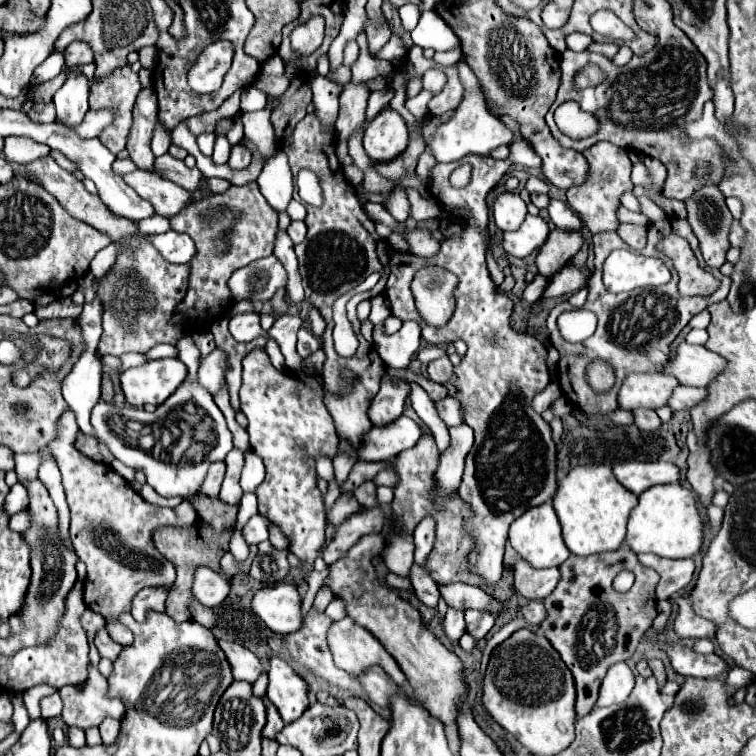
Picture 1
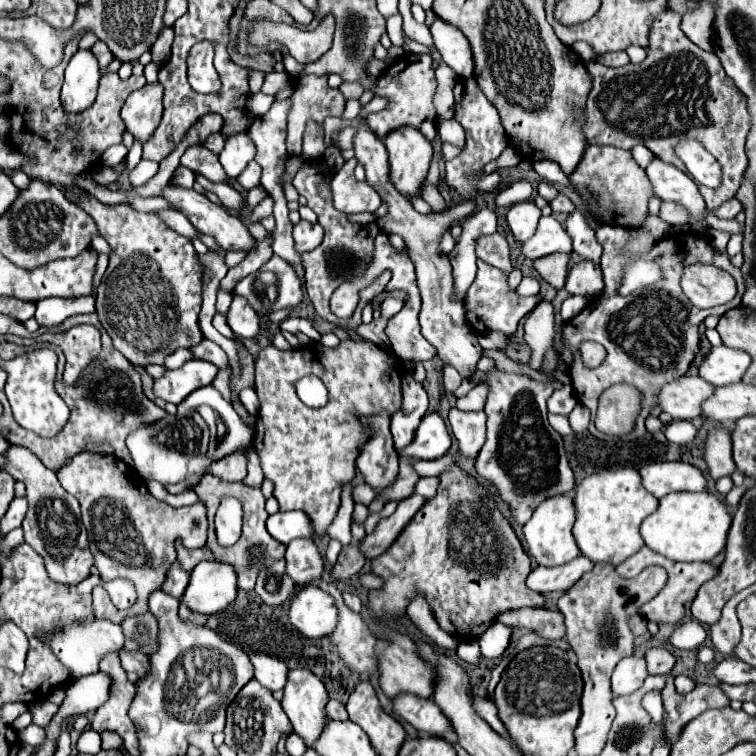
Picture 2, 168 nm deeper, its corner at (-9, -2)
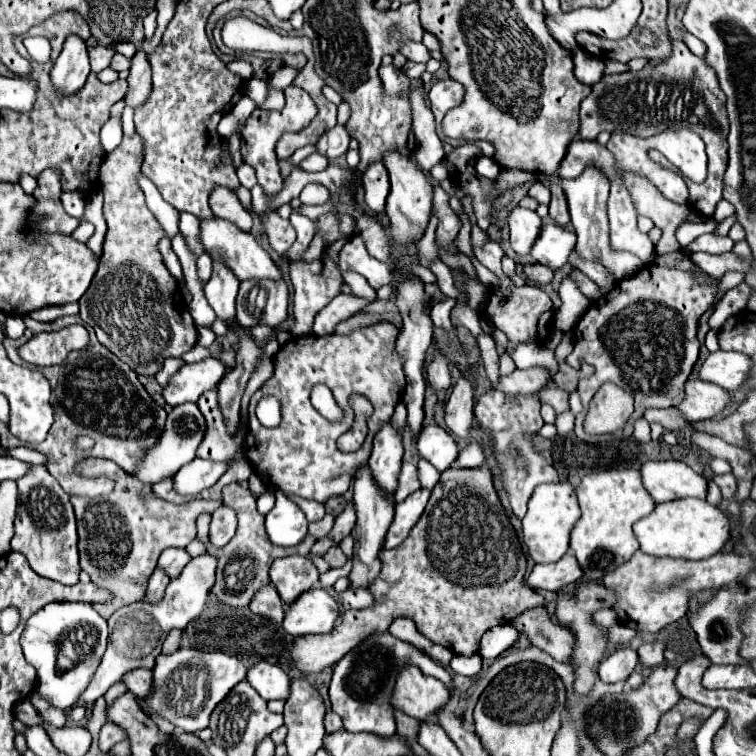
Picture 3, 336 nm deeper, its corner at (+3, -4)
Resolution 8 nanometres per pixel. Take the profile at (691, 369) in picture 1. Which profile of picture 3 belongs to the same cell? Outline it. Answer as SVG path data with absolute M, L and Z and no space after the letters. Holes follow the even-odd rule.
M718 350L706 358L700 370L700 378L708 382L716 382L726 390L736 392L750 378L752 360L740 352L724 352Z

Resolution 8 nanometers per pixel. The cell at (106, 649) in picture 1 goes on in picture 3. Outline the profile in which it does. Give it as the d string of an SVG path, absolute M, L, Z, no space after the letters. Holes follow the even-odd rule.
M132 670L132 672L124 674L124 684L138 698L148 698L148 694L152 694L152 678L150 676L152 676L150 670Z

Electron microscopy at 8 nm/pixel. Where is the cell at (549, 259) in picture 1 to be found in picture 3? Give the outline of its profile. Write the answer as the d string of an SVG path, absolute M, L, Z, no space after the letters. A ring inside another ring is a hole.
M526 264L524 274L530 282L534 282L538 286L544 286L544 284L552 282L552 272L546 266L540 266L540 264Z

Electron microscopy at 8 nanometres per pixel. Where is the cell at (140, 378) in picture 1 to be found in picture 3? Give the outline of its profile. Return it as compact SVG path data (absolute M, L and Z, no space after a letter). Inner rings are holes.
M206 358L196 364L184 364L164 388L164 398L170 406L196 402L204 392L214 390L224 374L226 366L218 358Z

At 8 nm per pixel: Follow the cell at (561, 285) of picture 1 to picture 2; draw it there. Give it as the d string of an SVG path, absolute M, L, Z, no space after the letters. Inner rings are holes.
M582 260L578 262L568 278L566 278L566 290L568 294L578 294L578 296L596 296L604 288L604 276L602 268L596 262Z

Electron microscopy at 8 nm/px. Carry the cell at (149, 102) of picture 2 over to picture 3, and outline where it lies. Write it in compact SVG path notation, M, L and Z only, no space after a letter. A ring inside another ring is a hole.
M138 46L138 50L130 62L132 62L132 66L130 66L130 74L128 74L128 94L124 100L132 108L138 108L144 102L144 98L148 98L148 94L152 92L148 56L142 50L142 46Z

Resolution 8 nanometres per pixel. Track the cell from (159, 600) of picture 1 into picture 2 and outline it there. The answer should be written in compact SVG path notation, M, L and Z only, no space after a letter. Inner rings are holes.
M172 564L170 572L168 572L168 578L162 584L162 592L170 594L172 598L178 600L178 598L182 598L186 586L188 586L188 574L184 574L184 570L180 570L178 564Z

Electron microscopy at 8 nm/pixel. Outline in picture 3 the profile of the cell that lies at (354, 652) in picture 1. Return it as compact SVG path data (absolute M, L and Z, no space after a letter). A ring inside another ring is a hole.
M406 666L400 670L392 692L394 708L406 712L416 720L428 720L430 716L438 714L448 702L450 690L444 682L422 674L416 666Z

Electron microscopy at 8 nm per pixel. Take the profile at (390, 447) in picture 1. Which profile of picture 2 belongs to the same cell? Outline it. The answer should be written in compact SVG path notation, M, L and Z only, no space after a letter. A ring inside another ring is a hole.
M428 412L420 426L416 428L414 440L398 450L400 458L416 458L416 460L436 460L448 452L452 438L446 430L444 420L436 412Z

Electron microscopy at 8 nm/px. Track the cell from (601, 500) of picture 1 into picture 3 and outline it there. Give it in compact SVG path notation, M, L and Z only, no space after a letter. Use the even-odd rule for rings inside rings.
M634 468L592 472L582 478L580 486L576 488L576 496L580 502L582 518L572 530L570 550L574 552L584 578L596 582L602 580L606 572L612 572L616 566L628 562L630 556L638 550L632 524L648 516L656 508L656 502L652 496L648 496L642 484L642 476Z

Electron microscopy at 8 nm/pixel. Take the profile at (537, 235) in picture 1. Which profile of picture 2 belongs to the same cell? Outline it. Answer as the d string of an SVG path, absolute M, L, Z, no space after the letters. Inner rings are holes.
M542 216L534 236L522 242L522 254L536 260L556 252L572 252L572 240L566 234L566 228L554 216Z

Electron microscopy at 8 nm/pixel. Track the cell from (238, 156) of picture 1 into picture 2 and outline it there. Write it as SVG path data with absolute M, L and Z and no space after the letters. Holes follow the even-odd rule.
M252 160L252 162L244 168L244 172L236 178L236 182L238 182L244 190L250 190L250 188L258 186L258 184L260 184L260 166L258 166L258 162Z

